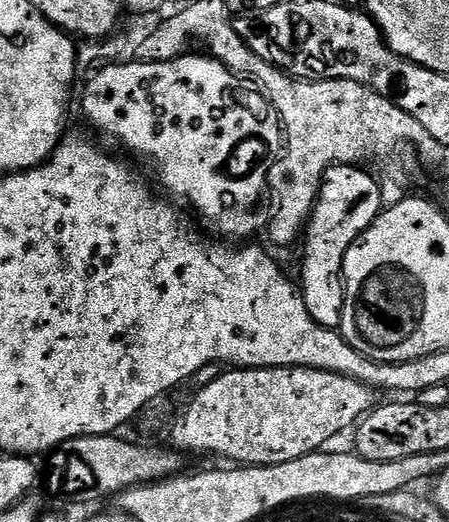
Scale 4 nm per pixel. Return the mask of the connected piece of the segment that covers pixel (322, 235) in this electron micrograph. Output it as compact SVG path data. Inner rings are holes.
M335 164L323 175L323 185L319 191L319 197L315 208L311 212L311 219L307 221L305 239L303 244L303 284L301 280L301 291L303 301L309 310L315 324L326 328L338 329L343 323L343 263L349 246L358 240L359 235L366 230L385 207L385 192L379 184L366 172L366 167L353 164Z

